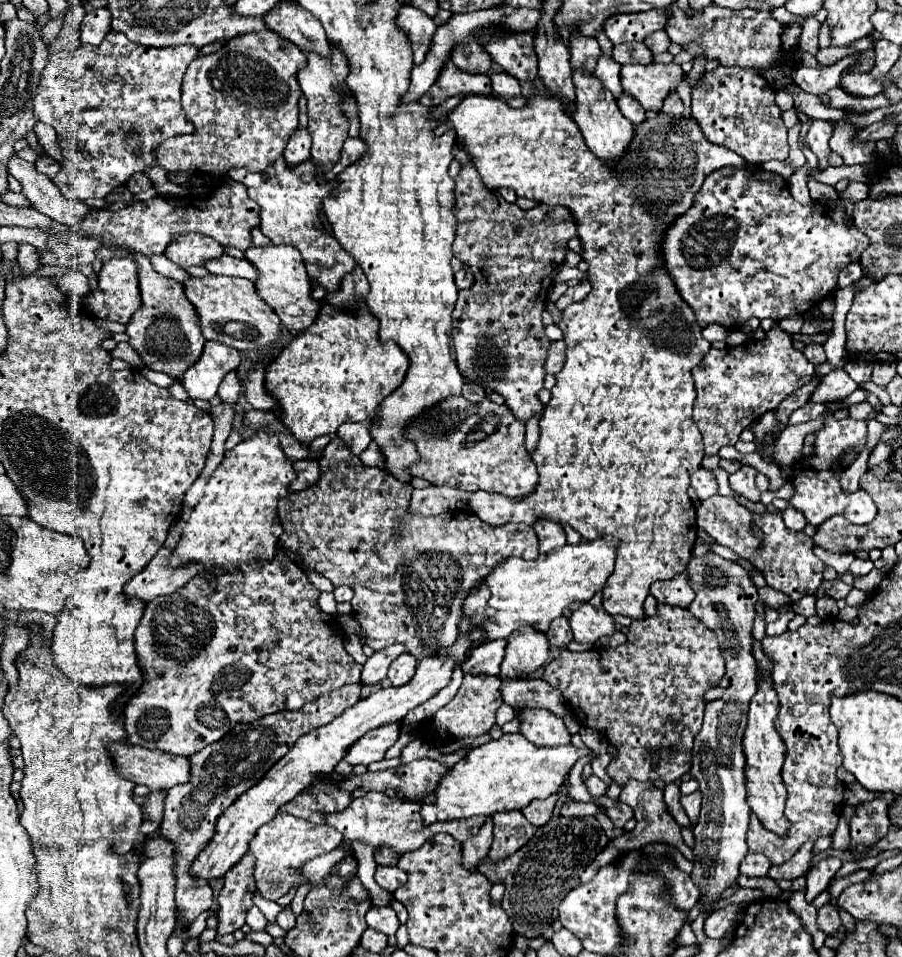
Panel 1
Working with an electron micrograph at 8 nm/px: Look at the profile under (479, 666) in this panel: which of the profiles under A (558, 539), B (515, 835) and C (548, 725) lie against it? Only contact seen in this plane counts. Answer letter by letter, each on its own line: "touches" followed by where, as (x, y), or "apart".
A: apart
B: apart
C: apart

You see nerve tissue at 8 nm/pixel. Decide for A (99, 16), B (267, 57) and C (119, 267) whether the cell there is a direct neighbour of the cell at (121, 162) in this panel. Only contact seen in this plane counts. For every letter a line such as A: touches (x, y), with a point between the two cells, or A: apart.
A: touches (99, 44)
B: touches (183, 111)
C: apart

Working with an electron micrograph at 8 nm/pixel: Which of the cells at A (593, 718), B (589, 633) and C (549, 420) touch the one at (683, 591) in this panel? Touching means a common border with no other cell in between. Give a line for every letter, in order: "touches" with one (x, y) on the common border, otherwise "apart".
A: touches (673, 605)
B: apart
C: touches (665, 579)

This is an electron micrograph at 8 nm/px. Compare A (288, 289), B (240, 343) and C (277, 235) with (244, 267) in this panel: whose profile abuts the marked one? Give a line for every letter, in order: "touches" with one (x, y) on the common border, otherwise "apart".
A: touches (253, 267)
B: touches (233, 276)
C: apart

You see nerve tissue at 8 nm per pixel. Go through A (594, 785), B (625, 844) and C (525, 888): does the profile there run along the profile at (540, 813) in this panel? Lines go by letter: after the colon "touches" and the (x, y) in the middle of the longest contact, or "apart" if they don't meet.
A: apart
B: apart
C: touches (544, 824)

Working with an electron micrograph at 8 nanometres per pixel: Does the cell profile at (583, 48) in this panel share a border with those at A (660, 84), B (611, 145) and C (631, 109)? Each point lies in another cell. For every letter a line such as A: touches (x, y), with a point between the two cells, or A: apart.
A: apart
B: touches (584, 69)
C: apart

